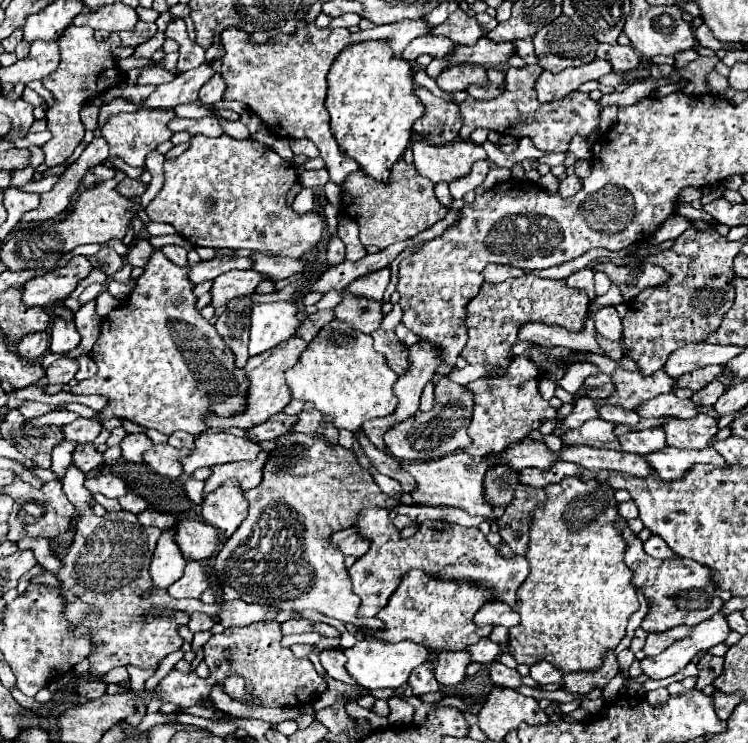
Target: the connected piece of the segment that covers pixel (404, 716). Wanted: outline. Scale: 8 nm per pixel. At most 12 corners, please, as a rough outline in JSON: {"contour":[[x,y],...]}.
{"contour":[[391,697],[389,725],[409,725],[415,707]]}

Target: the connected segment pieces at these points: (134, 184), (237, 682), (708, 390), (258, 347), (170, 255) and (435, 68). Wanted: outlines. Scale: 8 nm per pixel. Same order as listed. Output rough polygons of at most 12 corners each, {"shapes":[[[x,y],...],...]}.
{"shapes":[[[125,177],[117,191],[127,197],[141,197],[147,185],[139,179]],[[239,675],[225,680],[223,690],[232,699],[250,702],[255,699],[245,691]],[[709,383],[693,393],[693,403],[711,407],[727,391],[723,383]],[[289,301],[255,303],[249,355],[259,355],[301,327]],[[165,245],[161,251],[179,267],[187,265],[187,249]],[[433,59],[425,73],[435,79],[451,65],[447,59]]]}

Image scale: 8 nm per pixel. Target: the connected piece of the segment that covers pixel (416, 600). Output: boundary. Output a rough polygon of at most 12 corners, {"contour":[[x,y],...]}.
{"contour":[[413,569],[379,611],[391,643],[469,647],[489,587]]}

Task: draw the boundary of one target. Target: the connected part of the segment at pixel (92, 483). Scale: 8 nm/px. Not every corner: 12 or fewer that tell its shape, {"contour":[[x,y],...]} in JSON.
{"contour":[[115,475],[85,479],[91,493],[105,497],[127,495],[127,485]]}

